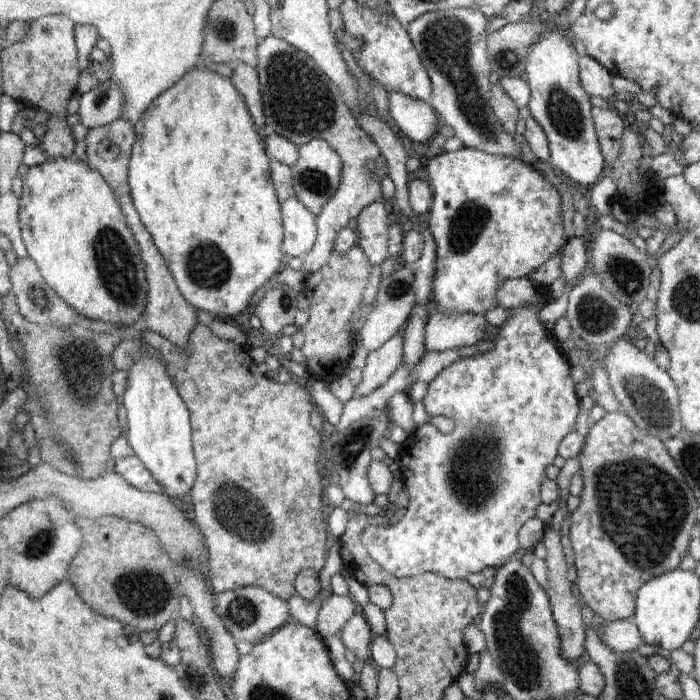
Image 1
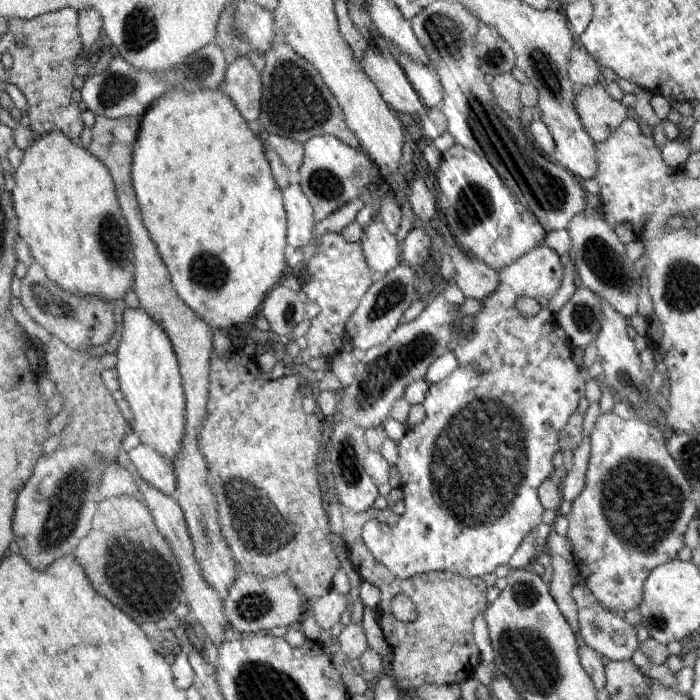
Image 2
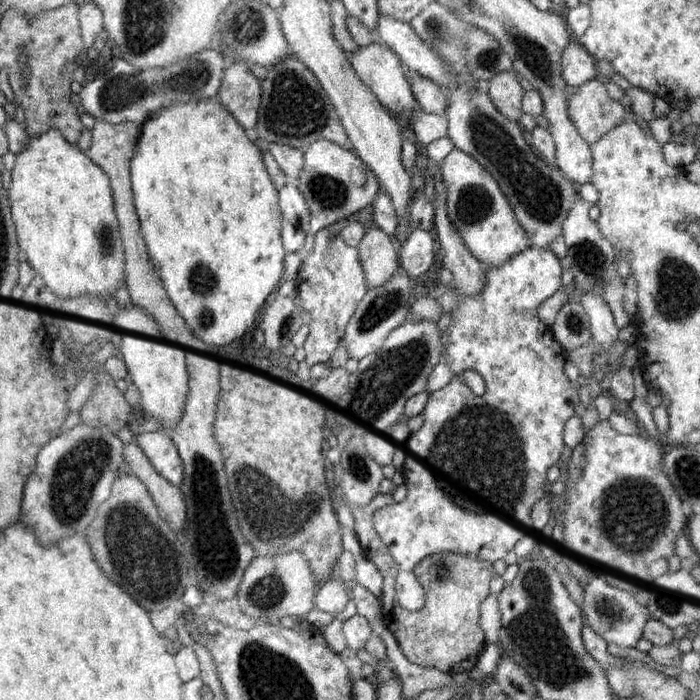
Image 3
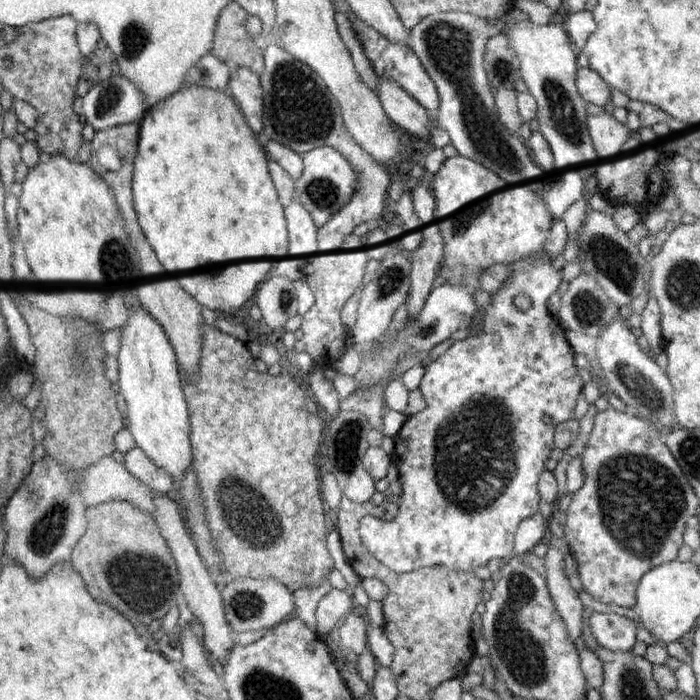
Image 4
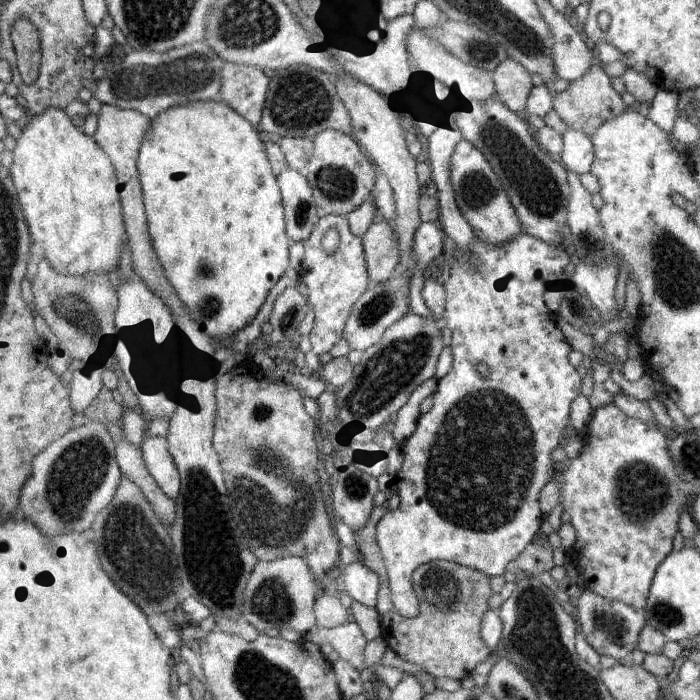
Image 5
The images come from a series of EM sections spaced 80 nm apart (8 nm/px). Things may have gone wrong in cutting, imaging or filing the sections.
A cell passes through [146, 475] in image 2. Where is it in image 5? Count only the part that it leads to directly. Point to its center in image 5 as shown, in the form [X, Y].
[155, 452]

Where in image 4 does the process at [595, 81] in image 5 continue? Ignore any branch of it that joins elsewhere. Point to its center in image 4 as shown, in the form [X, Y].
[609, 135]

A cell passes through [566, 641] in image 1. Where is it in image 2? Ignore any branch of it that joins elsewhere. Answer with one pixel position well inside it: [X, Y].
[561, 585]

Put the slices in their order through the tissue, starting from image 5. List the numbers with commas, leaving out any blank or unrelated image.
5, 3, 2, 4, 1

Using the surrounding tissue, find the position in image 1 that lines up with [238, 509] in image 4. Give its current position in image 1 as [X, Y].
[239, 512]

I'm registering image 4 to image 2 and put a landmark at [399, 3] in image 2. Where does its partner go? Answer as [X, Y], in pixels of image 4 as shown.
[400, 9]

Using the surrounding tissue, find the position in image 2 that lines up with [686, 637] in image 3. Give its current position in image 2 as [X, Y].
[680, 651]

